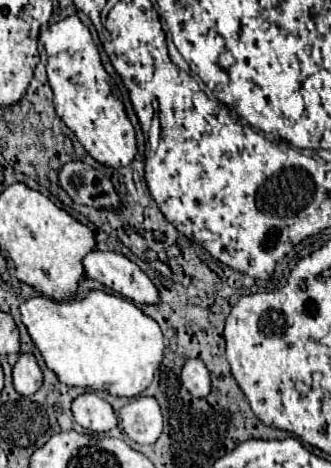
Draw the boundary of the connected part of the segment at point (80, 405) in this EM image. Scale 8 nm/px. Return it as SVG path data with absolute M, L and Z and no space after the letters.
M82 393L72 403L72 415L78 425L92 433L106 433L118 425L112 407L96 393Z

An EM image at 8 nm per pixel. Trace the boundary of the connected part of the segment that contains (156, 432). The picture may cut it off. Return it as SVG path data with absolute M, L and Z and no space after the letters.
M136 397L120 411L124 433L140 443L154 443L162 433L162 411L154 397Z

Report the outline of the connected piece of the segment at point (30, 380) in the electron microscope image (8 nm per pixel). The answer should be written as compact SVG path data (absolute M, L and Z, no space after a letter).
M20 355L20 359L16 361L16 365L12 369L12 385L24 397L28 397L40 389L42 371L40 371L34 355Z

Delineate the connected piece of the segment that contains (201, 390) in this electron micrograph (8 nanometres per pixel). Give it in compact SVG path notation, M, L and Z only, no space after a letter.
M190 359L182 371L182 383L192 397L204 399L210 393L210 373L200 359Z

